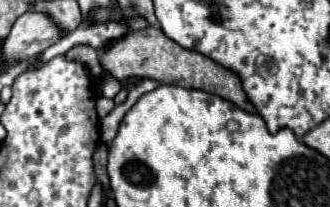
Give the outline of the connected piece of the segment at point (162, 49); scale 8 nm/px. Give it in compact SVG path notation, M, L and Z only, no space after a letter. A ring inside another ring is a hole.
M146 27L142 31L130 31L124 37L116 39L102 51L102 69L110 73L118 81L128 79L156 79L160 83L172 83L188 89L202 89L208 93L214 93L226 101L232 101L234 105L242 107L244 111L254 113L254 105L246 99L246 93L242 91L242 83L238 75L234 75L230 69L224 69L222 65L214 63L210 57L190 51L174 43L170 37L164 35L158 27Z

